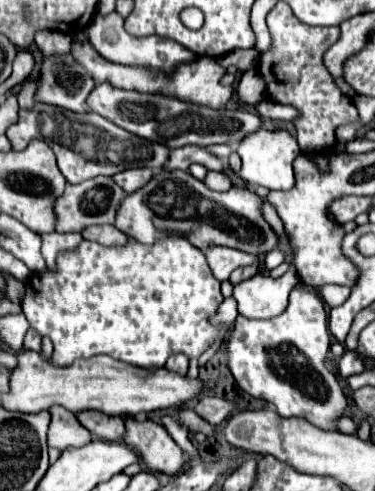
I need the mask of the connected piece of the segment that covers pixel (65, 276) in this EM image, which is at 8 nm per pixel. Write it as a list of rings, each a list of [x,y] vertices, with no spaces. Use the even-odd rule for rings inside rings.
[[[164,237],[154,245],[142,245],[134,239],[128,239],[126,247],[104,247],[94,241],[82,241],[82,245],[76,251],[62,253],[58,257],[56,273],[50,273],[48,269],[44,269],[42,273],[36,273],[26,281],[26,295],[22,299],[22,311],[24,311],[30,327],[34,327],[42,337],[52,339],[52,343],[54,343],[52,361],[56,365],[72,365],[72,361],[76,361],[76,359],[88,359],[94,355],[110,355],[118,361],[124,361],[124,363],[130,363],[136,367],[162,367],[172,353],[184,353],[188,359],[200,357],[212,345],[212,339],[226,333],[226,329],[214,329],[208,323],[208,317],[218,309],[218,305],[222,301],[224,301],[224,297],[220,293],[220,283],[214,279],[204,253],[200,249],[196,249],[194,245],[190,245],[186,237]]]

